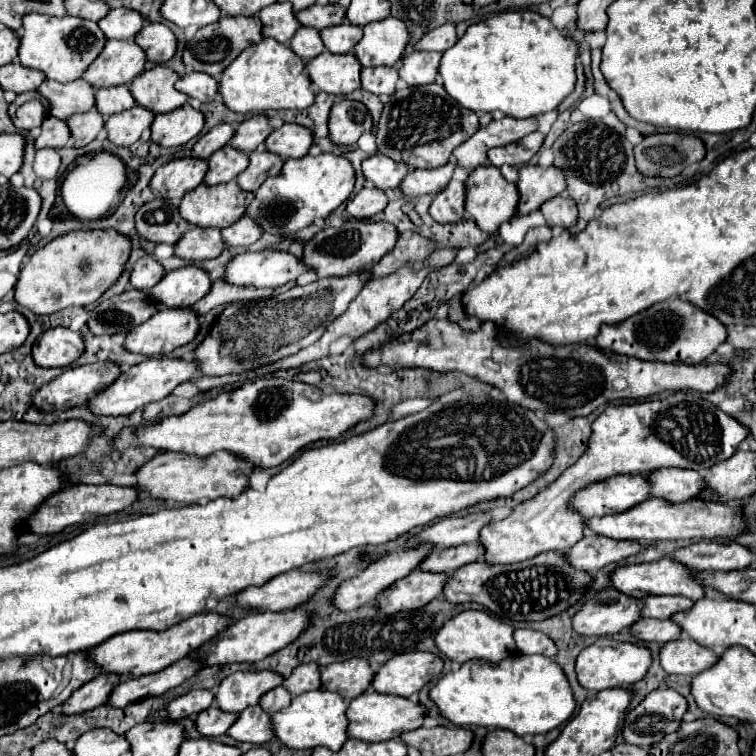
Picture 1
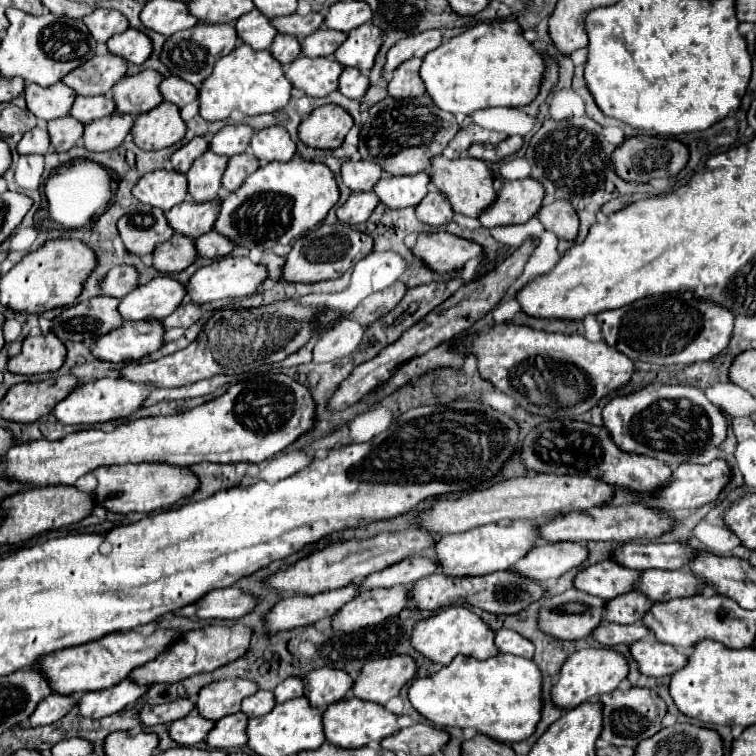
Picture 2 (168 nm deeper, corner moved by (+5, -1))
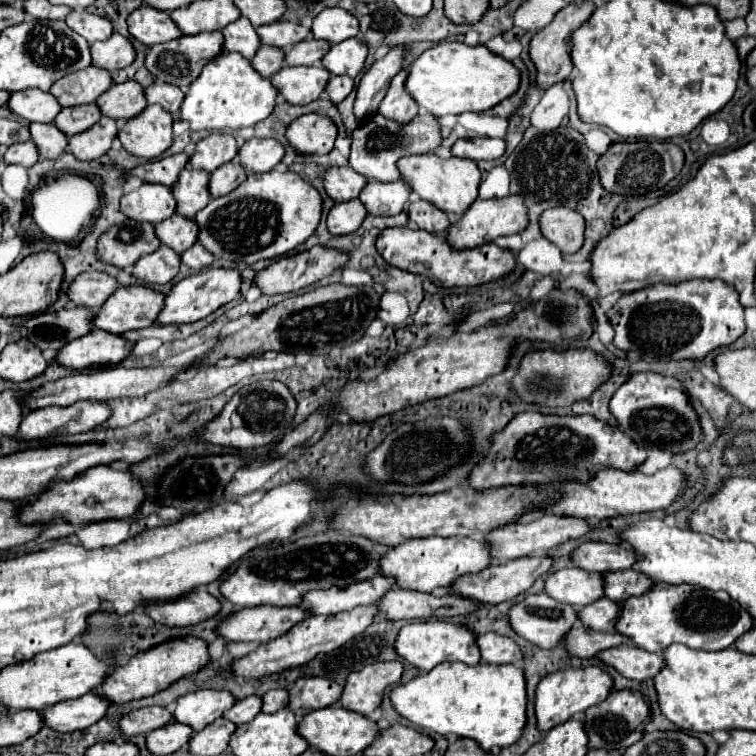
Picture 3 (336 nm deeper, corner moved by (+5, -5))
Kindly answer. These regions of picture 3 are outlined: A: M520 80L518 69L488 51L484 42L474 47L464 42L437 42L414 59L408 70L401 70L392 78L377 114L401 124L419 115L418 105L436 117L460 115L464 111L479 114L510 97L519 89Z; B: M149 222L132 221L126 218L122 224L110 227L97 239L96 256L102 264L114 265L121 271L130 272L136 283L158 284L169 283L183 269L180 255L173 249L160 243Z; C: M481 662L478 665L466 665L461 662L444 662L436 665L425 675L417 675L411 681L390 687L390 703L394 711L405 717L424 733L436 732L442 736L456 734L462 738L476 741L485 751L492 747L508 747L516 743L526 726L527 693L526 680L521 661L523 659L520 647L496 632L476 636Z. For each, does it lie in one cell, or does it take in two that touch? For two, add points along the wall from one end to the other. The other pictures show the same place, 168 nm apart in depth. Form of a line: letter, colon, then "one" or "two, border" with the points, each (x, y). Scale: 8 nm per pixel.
A: two, border (407, 70), (403, 87), (417, 105)
B: two, border (161, 244), (151, 252), (143, 255), (133, 265), (130, 272)
C: two, border (481, 662), (500, 664), (519, 665)

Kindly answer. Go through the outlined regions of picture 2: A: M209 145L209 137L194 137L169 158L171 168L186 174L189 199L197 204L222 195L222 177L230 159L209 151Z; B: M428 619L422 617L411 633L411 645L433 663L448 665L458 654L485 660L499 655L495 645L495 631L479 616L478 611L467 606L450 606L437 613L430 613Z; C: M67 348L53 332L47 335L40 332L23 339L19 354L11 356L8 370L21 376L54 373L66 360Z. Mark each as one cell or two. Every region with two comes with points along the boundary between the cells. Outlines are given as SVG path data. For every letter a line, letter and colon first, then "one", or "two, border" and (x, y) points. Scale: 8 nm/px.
A: two, border (208, 150), (195, 161), (184, 173)
B: one
C: one

